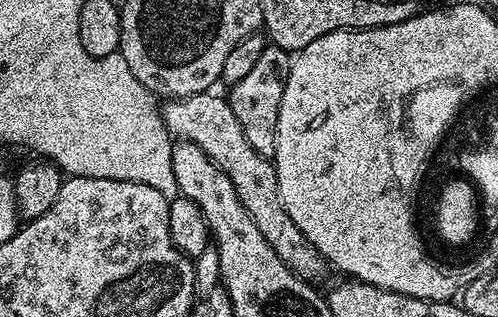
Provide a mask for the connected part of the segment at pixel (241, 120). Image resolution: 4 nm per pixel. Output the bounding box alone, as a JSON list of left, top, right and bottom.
[226,45,292,159]

